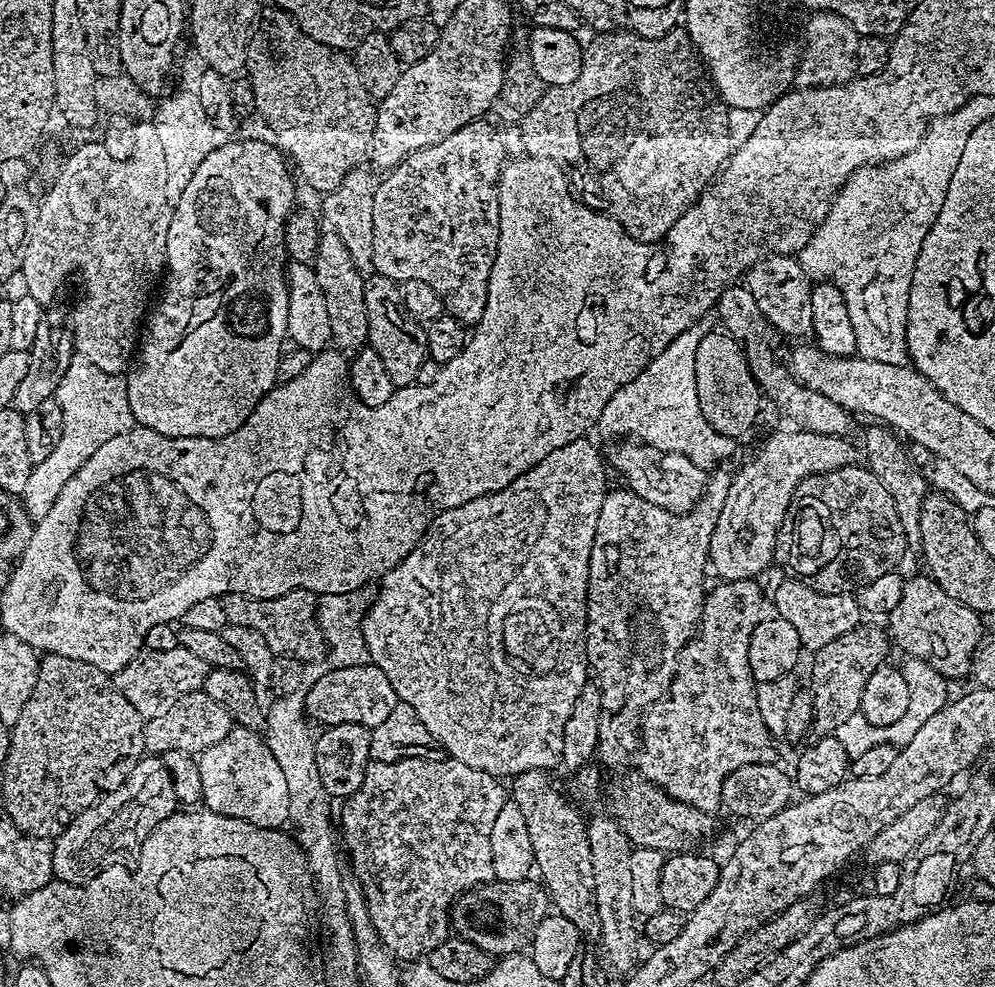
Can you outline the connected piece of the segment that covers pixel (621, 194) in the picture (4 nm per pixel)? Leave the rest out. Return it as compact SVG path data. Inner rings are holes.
M629 30L618 32L601 32L593 35L589 44L585 43L580 58L580 73L570 86L561 88L548 88L541 91L540 100L526 114L526 118L518 125L520 131L520 144L525 148L529 157L537 160L550 160L561 172L573 196L580 203L594 212L602 212L605 216L616 221L616 225L627 234L631 240L640 244L655 244L663 240L664 235L678 222L678 218L688 207L692 196L692 172L712 172L718 168L718 161L723 162L730 155L730 137L728 135L728 121L726 119L726 108L718 99L715 88L712 87L701 61L698 59L691 41L683 31L668 32L665 36L656 36L651 40L648 36L635 36Z

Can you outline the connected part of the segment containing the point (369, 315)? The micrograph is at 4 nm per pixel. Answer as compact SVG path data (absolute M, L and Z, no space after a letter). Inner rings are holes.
M372 274L372 277L369 275L364 281L364 297L366 298L366 322L368 323L367 347L373 348L378 358L382 358L382 363L386 366L386 374L390 374L390 382L394 382L397 388L406 388L409 384L417 383L426 364L424 328L415 324L401 308L400 284L379 274Z

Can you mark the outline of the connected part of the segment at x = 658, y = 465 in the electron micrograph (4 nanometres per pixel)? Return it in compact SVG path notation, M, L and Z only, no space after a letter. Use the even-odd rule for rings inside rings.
M628 448L625 452L616 452L610 458L610 464L620 471L620 476L628 480L627 491L658 506L667 512L688 514L692 507L700 500L704 492L705 469L700 468L690 458L686 458L677 452L665 452L661 454L655 449L644 450L642 448Z

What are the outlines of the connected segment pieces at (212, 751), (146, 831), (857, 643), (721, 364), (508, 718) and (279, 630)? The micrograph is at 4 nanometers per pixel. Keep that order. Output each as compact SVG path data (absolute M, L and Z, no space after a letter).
M233 727L232 732L226 734L226 738L222 738L222 742L214 742L214 746L199 753L198 759L204 795L202 804L207 811L245 820L259 828L283 829L289 823L290 790L286 790L286 774L282 774L282 766L278 766L278 758L274 758L267 739L259 731Z
M145 755L118 790L108 792L94 806L82 810L62 835L55 837L53 877L67 884L88 884L103 872L123 865L123 860L139 853L142 842L177 808L170 770L166 770L159 755Z
M857 626L842 638L834 638L834 642L826 642L826 646L815 649L812 660L812 730L811 735L819 738L831 736L846 722L846 718L857 715L861 711L860 699L866 682L889 658L890 636L880 628L864 628Z
M718 330L703 333L694 356L694 378L699 410L716 433L738 440L755 424L760 396L739 341Z
M588 438L566 442L566 446L558 446L558 450L550 450L550 454L546 454L546 458L542 458L542 462L530 466L530 470L526 470L526 474L514 478L514 482L510 482L510 486L506 486L497 492L491 492L489 496L474 498L457 508L451 508L445 512L437 512L436 517L432 520L431 526L426 529L424 537L417 542L414 550L410 550L410 554L406 554L404 561L396 568L390 569L379 581L376 598L372 601L367 614L364 616L364 637L366 638L366 646L368 647L369 661L380 667L383 673L386 674L386 677L389 678L390 684L396 691L399 703L414 706L414 711L418 713L418 718L424 720L426 730L430 730L430 734L434 734L436 741L444 747L445 753L451 759L457 760L458 762L466 762L466 766L474 766L474 770L482 770L486 774L497 778L505 778L504 776L515 778L521 772L549 770L548 768L557 767L560 764L562 730L566 730L566 718L570 718L570 710L574 710L574 701L578 699L578 694L584 691L590 680L590 669L584 655L584 623L588 620L588 567L590 566L590 554L594 546L594 534L598 526L598 510L602 508L602 502L610 488L607 478L604 477L604 464L606 468L605 459L603 462L600 458L599 450L588 441Z
M295 588L278 598L254 600L250 596L228 592L222 597L226 606L226 618L234 626L250 626L258 630L274 654L294 654L300 662L316 660L325 655L326 645L320 629L320 619L316 617L318 597L315 592L305 588Z

